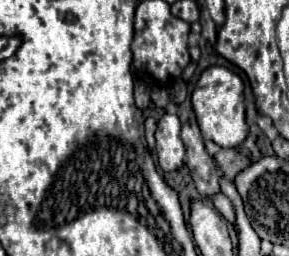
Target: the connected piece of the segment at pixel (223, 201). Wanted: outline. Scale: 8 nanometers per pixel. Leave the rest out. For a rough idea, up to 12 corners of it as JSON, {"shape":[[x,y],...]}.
{"shape":[[215,194],[213,204],[227,222],[235,224],[235,208],[225,194]]}

